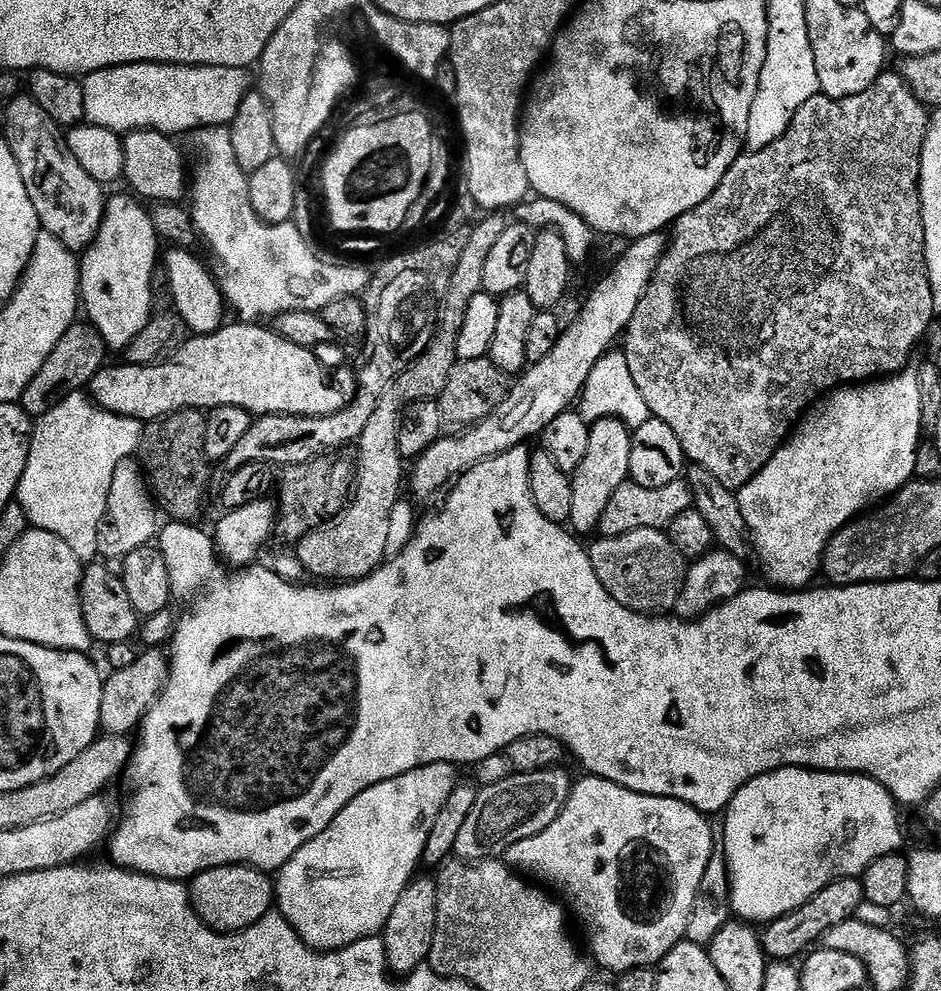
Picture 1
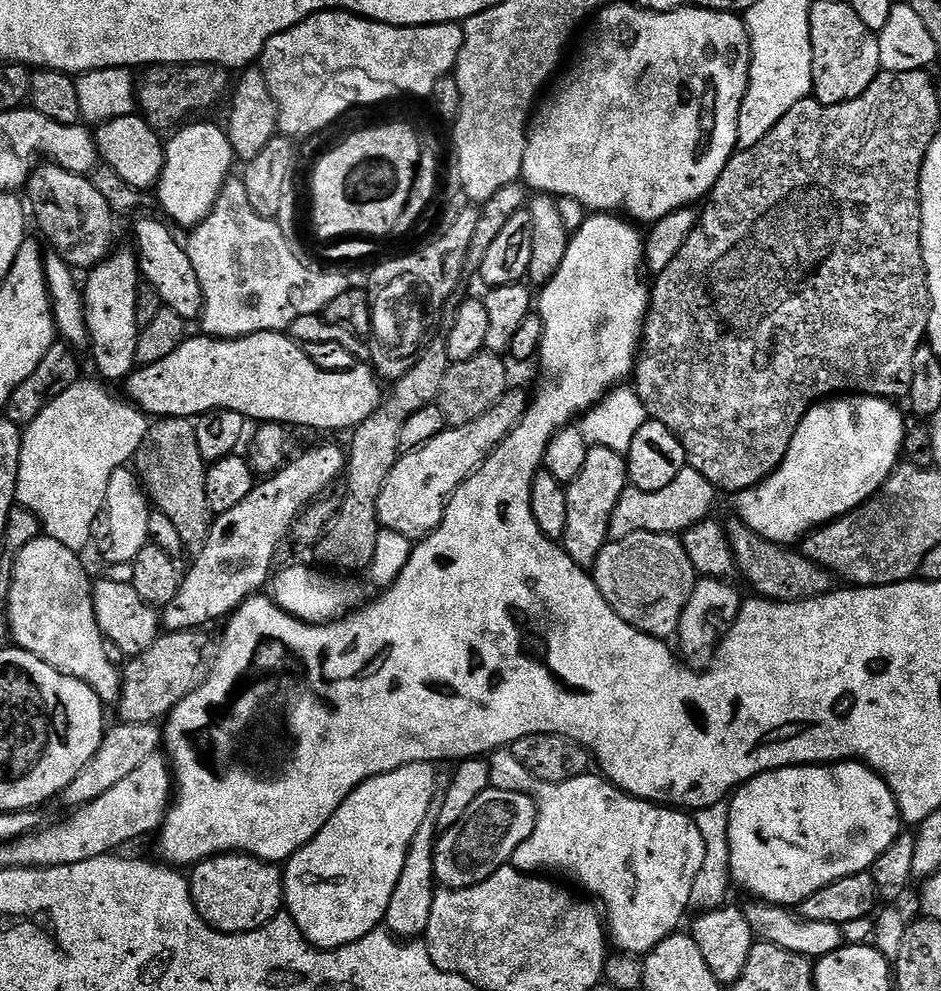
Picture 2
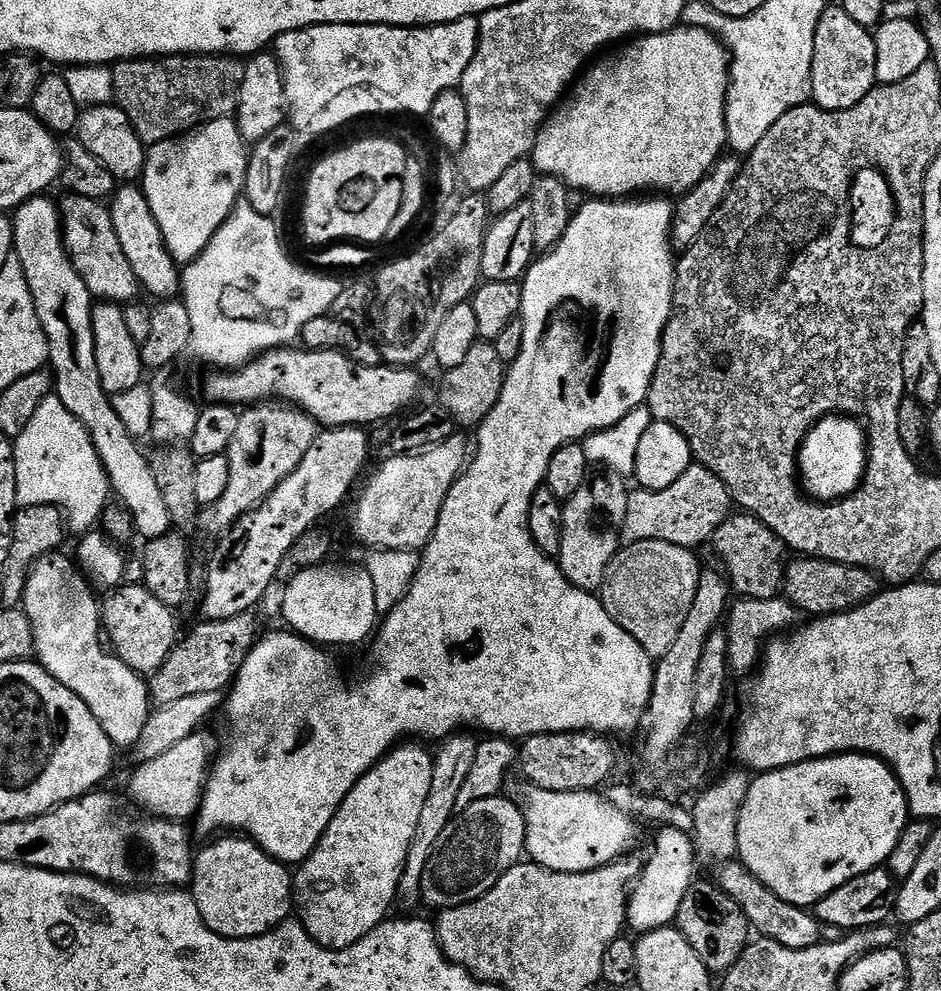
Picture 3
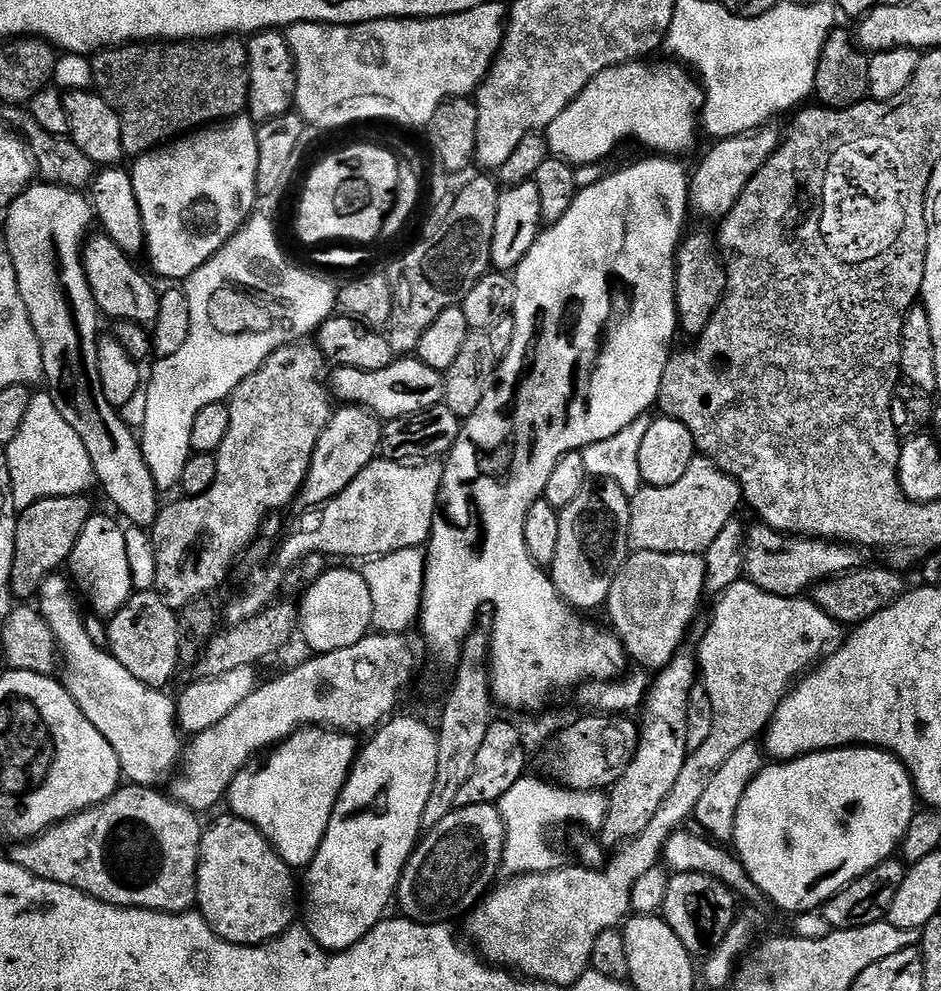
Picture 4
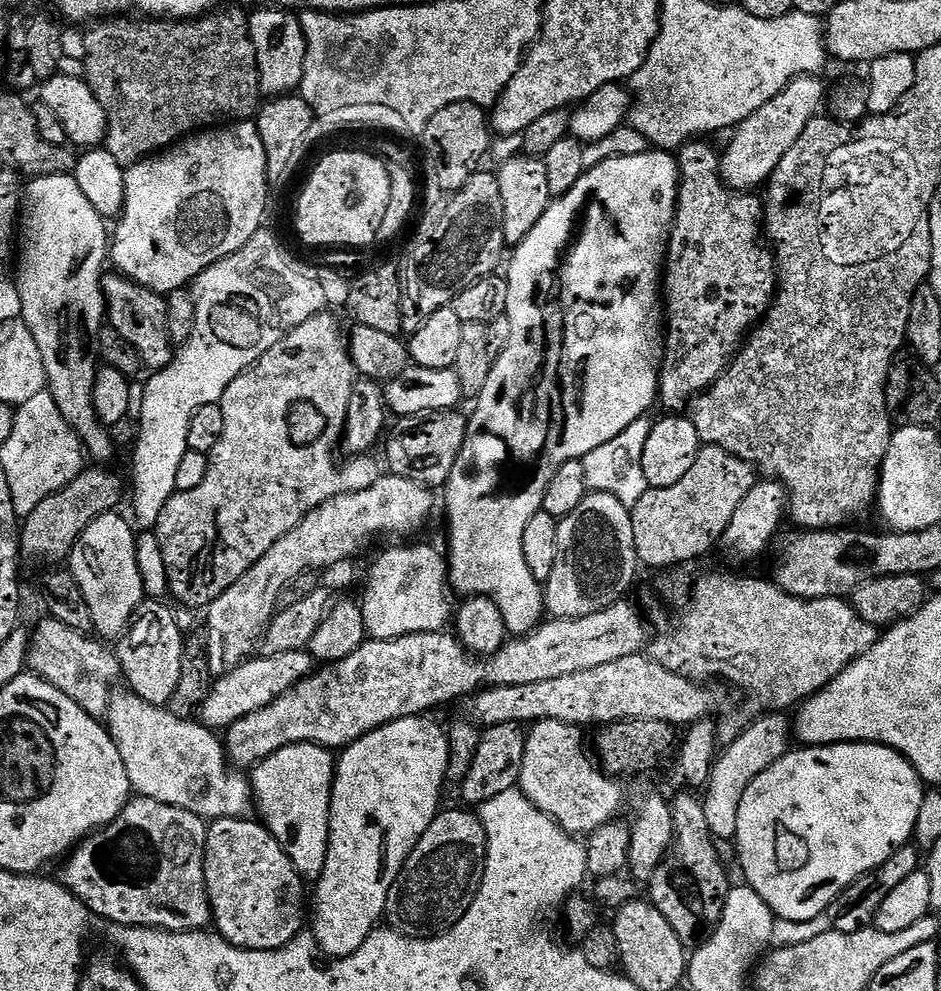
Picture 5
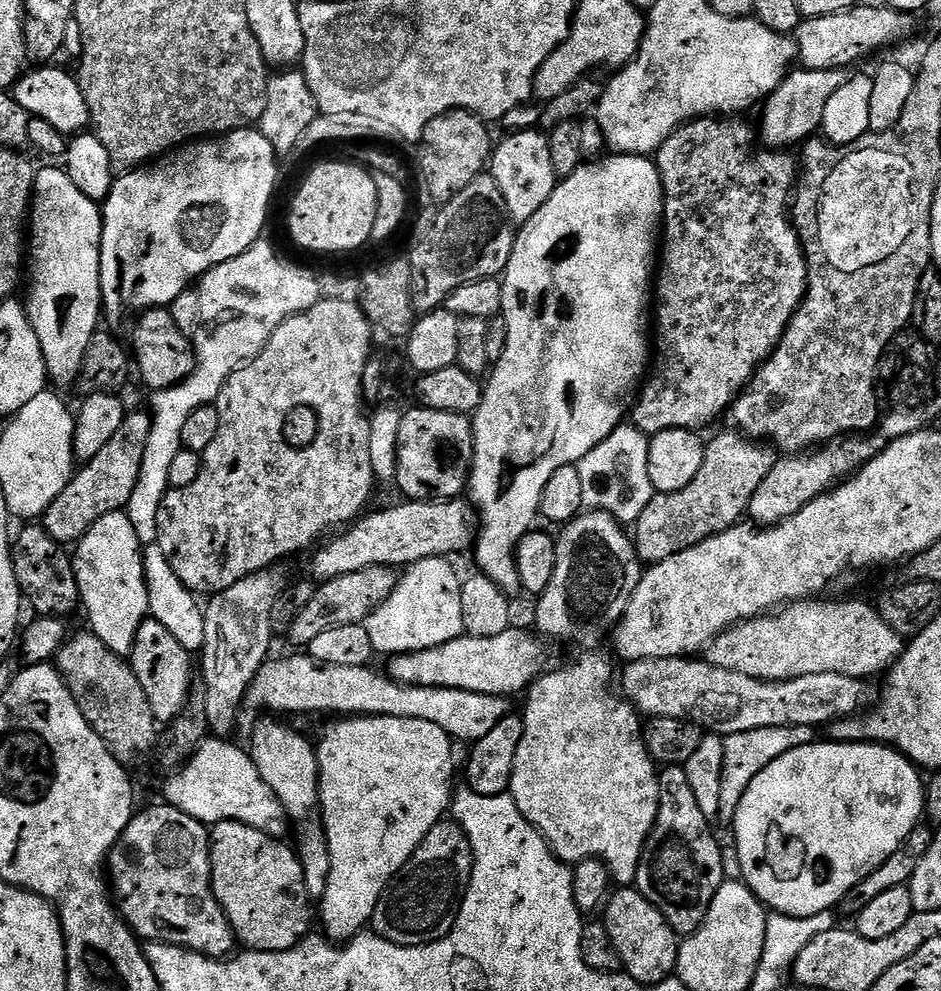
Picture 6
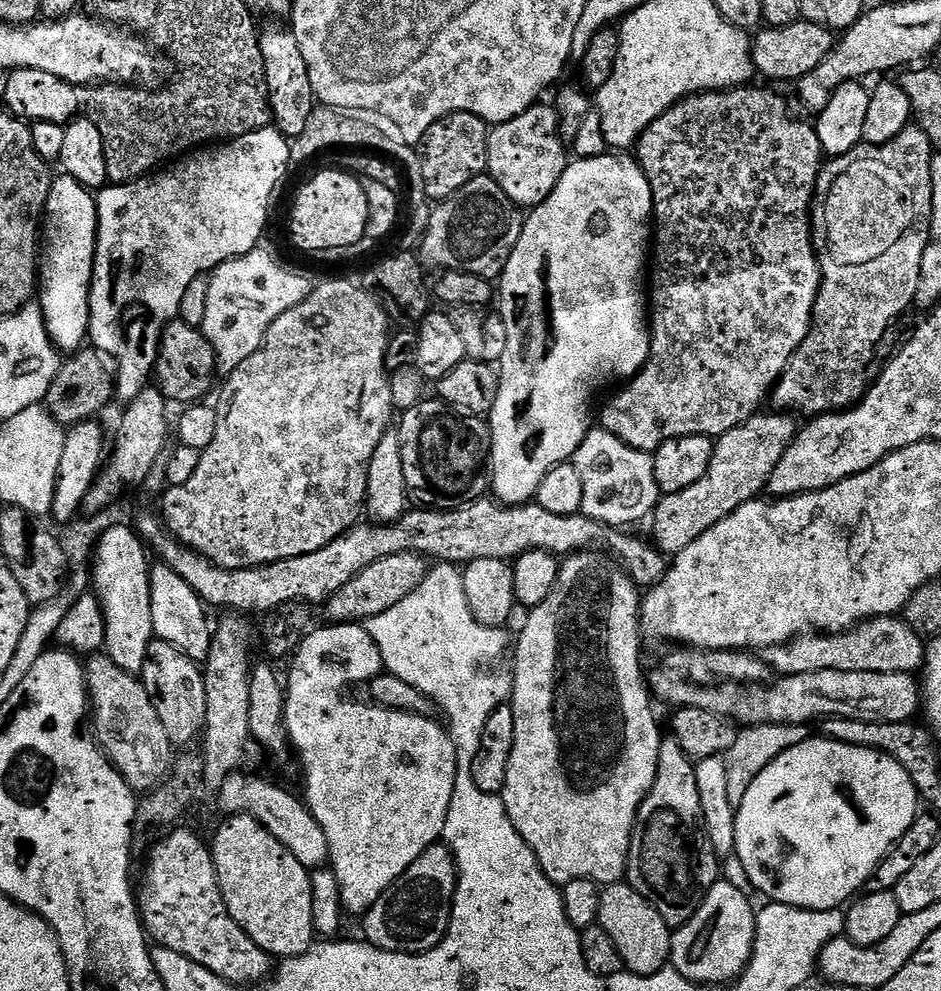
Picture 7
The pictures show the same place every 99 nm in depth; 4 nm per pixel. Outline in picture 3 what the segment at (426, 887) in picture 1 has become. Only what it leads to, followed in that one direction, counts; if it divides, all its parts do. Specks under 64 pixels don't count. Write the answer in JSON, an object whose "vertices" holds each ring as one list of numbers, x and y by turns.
{"vertices":[[453,734,439,741,437,748,440,749,435,749,432,758,434,778,430,778,430,794,426,794,426,803,422,806,418,826,414,826,414,838,410,842,410,850,406,854,406,862,400,879,398,900,401,905,404,903,408,908,421,903,420,887,422,886,422,874,426,870,426,862,430,862,430,854,434,850,438,838,442,838,442,830,446,830,446,826,450,826,450,822,455,820,458,815,454,810,454,805,458,794,462,791,462,785,470,774,478,743,477,737,472,736,475,735]]}

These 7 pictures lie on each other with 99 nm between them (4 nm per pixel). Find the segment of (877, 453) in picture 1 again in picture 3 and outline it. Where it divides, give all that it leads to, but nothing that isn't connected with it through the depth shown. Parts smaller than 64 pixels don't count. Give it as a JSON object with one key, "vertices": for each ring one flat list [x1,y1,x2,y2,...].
{"vertices":[[837,414,835,416,826,416,824,419,819,420,809,430,808,437,804,439,804,445,800,448,798,480,802,485,803,491,816,502,843,500,845,496,851,496,864,482,864,470,868,467,870,455,869,444,870,440,866,435,865,425,859,419]]}

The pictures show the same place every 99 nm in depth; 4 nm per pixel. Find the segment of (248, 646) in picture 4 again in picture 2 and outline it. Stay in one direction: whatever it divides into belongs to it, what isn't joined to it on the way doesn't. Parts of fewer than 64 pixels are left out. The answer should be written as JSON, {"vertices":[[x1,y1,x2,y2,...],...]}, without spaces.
{"vertices":[[190,629,181,632,167,632,158,637,154,646,142,654,131,657,122,668,120,677,120,699,118,709,120,708,119,719,125,724,156,724,163,721,168,713,172,712,190,694,200,685,200,681,206,675,206,660,204,664,204,655,208,652,208,640,203,636,204,632,200,630,192,631]]}

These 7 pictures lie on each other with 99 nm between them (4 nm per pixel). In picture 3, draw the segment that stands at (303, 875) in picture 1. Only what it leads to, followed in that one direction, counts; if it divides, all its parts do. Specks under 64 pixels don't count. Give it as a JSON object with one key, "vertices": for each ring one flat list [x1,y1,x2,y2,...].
{"vertices":[[404,742,392,749,346,794,342,806,334,814,330,826,322,834,318,846,294,872,294,912,310,938,321,948,335,950,354,946,384,923,398,900,400,879,414,838,414,826,422,814,426,794,430,794,433,753,419,743]]}

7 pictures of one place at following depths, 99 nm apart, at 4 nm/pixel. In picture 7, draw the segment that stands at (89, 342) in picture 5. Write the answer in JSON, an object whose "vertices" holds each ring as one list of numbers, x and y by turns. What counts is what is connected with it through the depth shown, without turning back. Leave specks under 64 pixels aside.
{"vertices":[[57,175,42,217,42,251,38,256,38,303,52,343,61,353,85,347,90,322,90,286,96,257,96,196,74,178]]}

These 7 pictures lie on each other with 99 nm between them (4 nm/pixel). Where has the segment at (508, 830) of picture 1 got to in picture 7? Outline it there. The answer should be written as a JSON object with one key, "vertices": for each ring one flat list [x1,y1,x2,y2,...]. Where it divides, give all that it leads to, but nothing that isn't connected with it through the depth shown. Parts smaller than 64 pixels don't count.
{"vertices":[[437,842,430,845,401,876,374,902,372,909,364,913,363,939,387,952,429,952,448,933,452,917,452,905,456,903,456,860,447,844]]}

